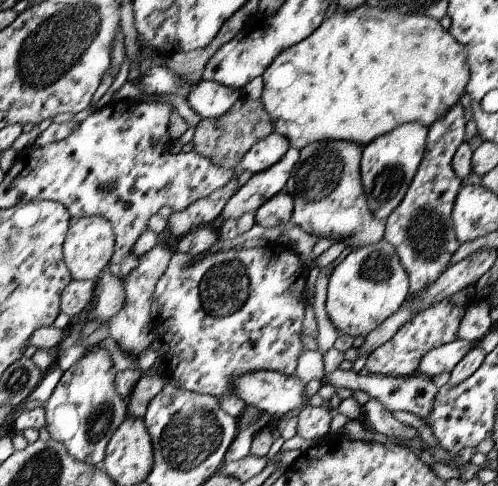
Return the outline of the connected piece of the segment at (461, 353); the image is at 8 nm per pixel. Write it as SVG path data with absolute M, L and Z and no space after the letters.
M455 340L436 347L421 357L417 373L433 378L444 372L451 372L476 344Z

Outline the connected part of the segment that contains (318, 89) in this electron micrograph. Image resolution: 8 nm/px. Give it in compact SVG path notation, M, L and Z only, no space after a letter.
M367 3L359 8L350 11L334 12L330 18L326 18L319 29L314 30L304 41L293 45L290 49L284 50L272 62L272 65L262 76L264 79L264 91L261 102L263 109L270 116L274 131L290 140L291 147L300 151L304 146L315 141L349 141L364 146L375 141L377 137L387 134L394 128L405 123L417 121L423 126L430 127L439 115L457 104L464 94L465 85L469 80L469 71L465 66L465 49L460 45L447 30L441 26L438 19L434 19L422 13L402 14L400 11L372 7Z

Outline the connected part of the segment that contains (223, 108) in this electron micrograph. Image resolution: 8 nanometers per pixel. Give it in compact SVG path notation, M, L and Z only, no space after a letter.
M202 79L194 86L187 100L198 117L215 120L226 115L242 97L243 94L238 89Z

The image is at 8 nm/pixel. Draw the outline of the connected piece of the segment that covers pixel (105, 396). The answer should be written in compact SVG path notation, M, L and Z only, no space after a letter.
M98 344L88 348L89 354L63 372L54 393L44 403L43 410L51 439L60 442L72 459L98 467L104 461L108 442L128 416L129 408L115 390L117 370L108 351Z

